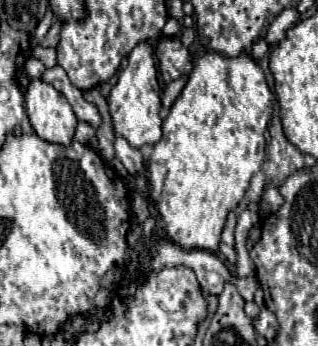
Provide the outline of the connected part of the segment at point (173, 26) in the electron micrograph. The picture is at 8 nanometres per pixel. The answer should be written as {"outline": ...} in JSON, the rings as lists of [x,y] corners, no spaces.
{"outline":[[[169,17],[161,31],[161,37],[177,37],[179,33],[181,33],[181,23],[175,17]]]}

